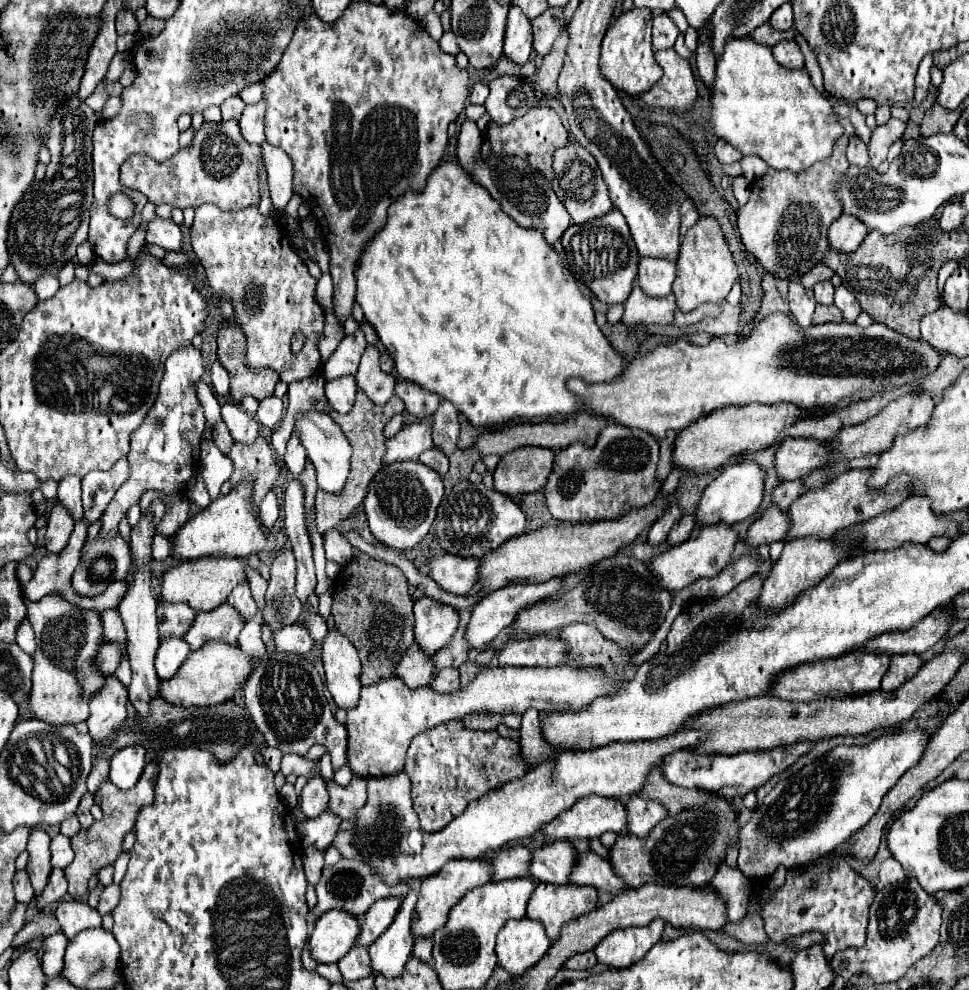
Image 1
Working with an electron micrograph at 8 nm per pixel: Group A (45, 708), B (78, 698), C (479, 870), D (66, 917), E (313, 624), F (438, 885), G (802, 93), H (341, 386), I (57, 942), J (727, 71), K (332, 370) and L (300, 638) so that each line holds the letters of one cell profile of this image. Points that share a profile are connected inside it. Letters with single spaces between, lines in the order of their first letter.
A B
C F
D
E
G J
H
I
K
L

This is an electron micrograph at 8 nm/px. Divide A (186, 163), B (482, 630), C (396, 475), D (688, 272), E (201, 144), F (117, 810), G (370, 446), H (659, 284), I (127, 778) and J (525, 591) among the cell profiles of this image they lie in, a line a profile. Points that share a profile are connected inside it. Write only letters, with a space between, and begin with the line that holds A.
A E
B J
C
D
F
G
H
I

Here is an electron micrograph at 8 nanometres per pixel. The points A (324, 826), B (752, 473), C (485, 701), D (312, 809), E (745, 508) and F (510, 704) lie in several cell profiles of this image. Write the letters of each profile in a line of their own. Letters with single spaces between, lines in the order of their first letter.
A
B E
C F
D

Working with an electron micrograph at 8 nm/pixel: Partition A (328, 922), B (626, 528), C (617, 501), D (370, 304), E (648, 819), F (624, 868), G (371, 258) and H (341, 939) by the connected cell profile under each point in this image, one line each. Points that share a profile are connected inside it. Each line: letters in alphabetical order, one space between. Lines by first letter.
A H
B
C
D G
E
F

